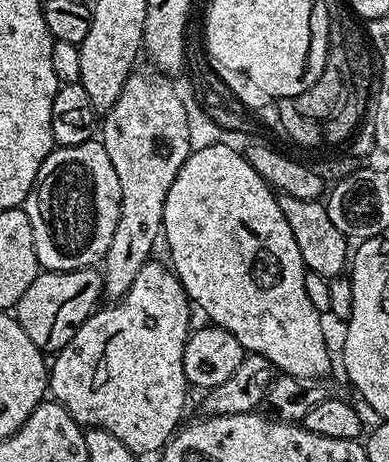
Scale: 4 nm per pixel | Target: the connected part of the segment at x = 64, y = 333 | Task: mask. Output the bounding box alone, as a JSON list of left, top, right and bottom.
[16,267,102,354]

